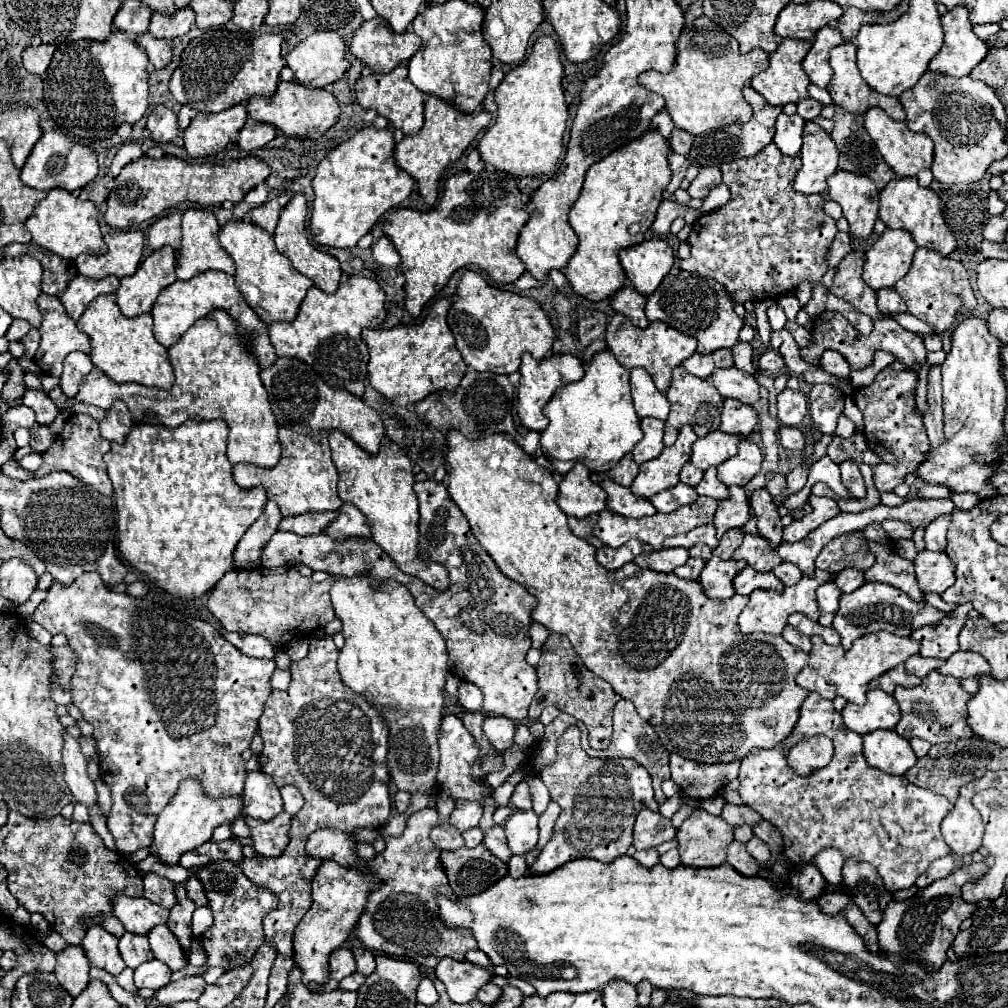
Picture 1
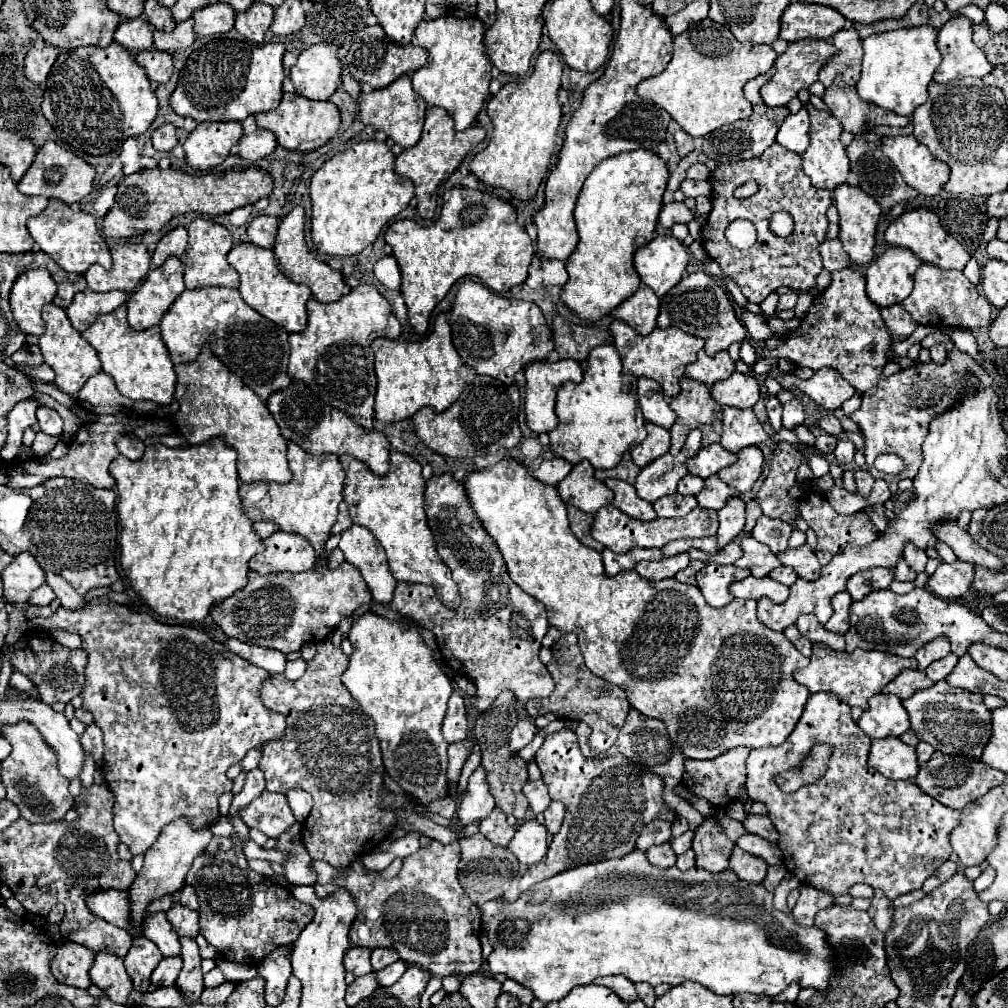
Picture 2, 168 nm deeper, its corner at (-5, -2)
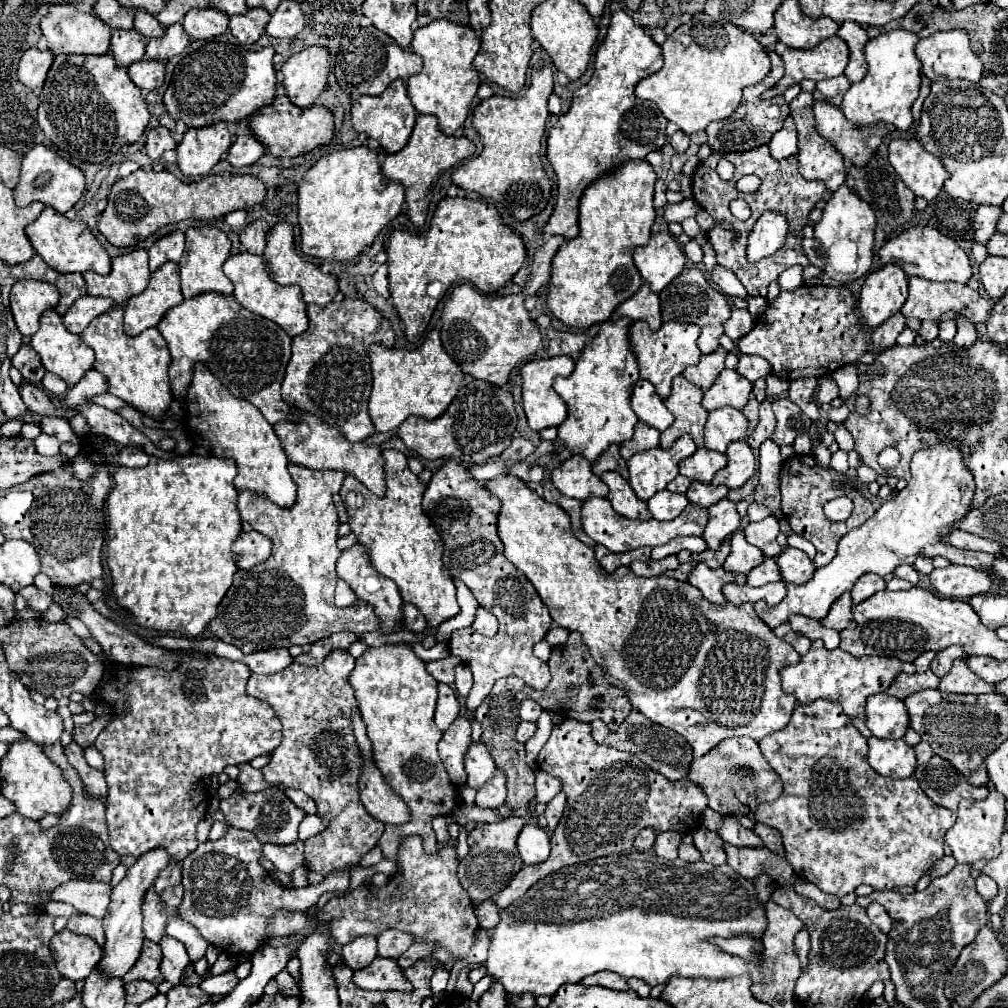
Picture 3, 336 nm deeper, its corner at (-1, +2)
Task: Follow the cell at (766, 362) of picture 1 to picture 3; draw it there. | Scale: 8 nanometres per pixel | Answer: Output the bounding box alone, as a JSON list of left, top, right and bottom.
[736,354,770,382]

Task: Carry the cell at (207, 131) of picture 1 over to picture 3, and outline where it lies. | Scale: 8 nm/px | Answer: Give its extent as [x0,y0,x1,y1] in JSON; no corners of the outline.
[178,122,232,178]

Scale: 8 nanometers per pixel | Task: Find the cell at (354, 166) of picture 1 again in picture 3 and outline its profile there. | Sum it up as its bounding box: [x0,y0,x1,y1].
[298,146,404,260]

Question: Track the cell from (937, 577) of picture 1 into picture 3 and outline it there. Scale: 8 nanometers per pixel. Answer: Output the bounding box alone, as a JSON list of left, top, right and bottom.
[930,566,992,598]

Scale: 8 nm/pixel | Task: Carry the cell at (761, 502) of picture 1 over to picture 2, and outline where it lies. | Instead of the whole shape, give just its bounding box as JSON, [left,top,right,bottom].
[752,516,792,554]

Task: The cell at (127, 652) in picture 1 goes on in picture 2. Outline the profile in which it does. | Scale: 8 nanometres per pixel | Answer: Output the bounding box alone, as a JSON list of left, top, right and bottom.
[28,596,286,856]

